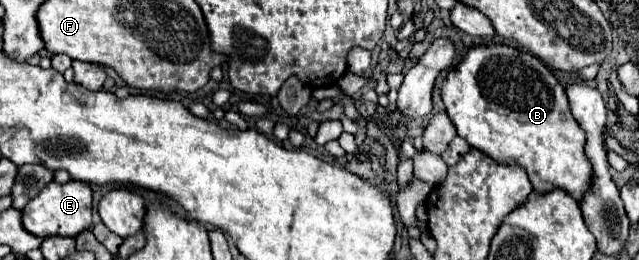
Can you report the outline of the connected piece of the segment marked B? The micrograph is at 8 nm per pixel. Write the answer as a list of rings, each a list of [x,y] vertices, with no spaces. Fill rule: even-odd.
[[[507,45],[471,47],[463,61],[447,75],[441,91],[447,115],[453,121],[457,135],[463,137],[471,147],[493,157],[497,163],[521,165],[527,171],[537,195],[547,195],[553,189],[563,189],[575,201],[585,197],[593,181],[593,169],[589,157],[585,155],[585,131],[581,131],[569,111],[569,99],[563,85],[535,55],[517,51]]]

